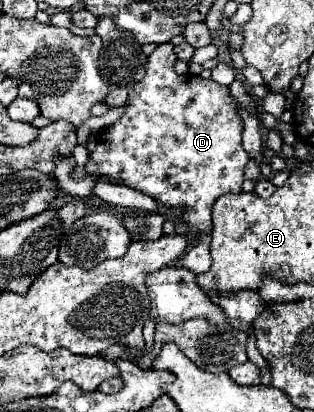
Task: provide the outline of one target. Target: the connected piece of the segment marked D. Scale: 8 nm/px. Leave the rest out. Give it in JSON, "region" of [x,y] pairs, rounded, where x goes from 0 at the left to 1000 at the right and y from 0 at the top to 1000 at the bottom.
{"region":[[[548,104],[497,114],[471,138],[465,187],[427,206],[408,231],[408,260],[395,284],[350,303],[312,337],[306,362],[293,367],[274,410],[299,425],[344,425],[395,434],[420,459],[439,459],[535,502],[580,502],[580,536],[605,551],[605,566],[624,575],[618,604],[599,604],[580,624],[554,633],[567,648],[592,648],[618,663],[662,658],[669,648],[669,590],[675,590],[675,536],[669,507],[675,493],[720,468],[764,468],[777,439],[777,405],[790,396],[790,371],[771,357],[771,279],[752,260],[752,245],[732,226],[732,211],[701,206],[675,192],[643,192],[631,182],[561,182],[554,153],[564,136],[548,124]]]}

